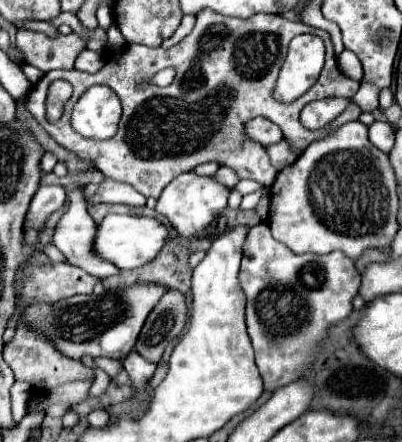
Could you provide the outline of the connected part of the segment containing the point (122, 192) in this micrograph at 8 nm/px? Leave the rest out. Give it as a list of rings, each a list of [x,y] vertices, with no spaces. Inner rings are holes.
[[[103,178],[101,184],[87,184],[83,188],[85,198],[91,204],[127,204],[127,206],[145,206],[147,198],[139,194],[133,186],[123,182]]]

